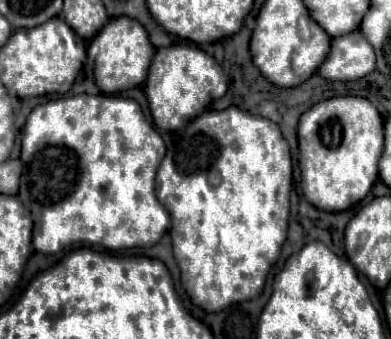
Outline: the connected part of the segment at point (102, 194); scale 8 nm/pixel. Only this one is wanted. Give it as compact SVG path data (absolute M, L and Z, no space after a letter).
M79 94L79 96L59 98L59 100L51 100L47 104L35 106L31 110L31 114L27 116L27 122L25 122L25 128L23 128L21 162L23 162L25 170L23 170L23 176L21 176L21 190L19 190L19 200L33 214L33 224L35 224L33 226L33 248L41 254L55 254L55 252L59 252L65 246L75 244L75 242L97 244L97 246L103 246L107 250L123 250L123 248L135 248L135 246L141 248L141 246L153 246L155 242L159 242L159 238L169 228L169 212L165 210L165 206L161 206L161 202L157 202L157 196L155 196L155 172L157 172L163 156L165 156L163 138L143 118L141 106L133 98L119 96L119 94L97 94L97 96Z

